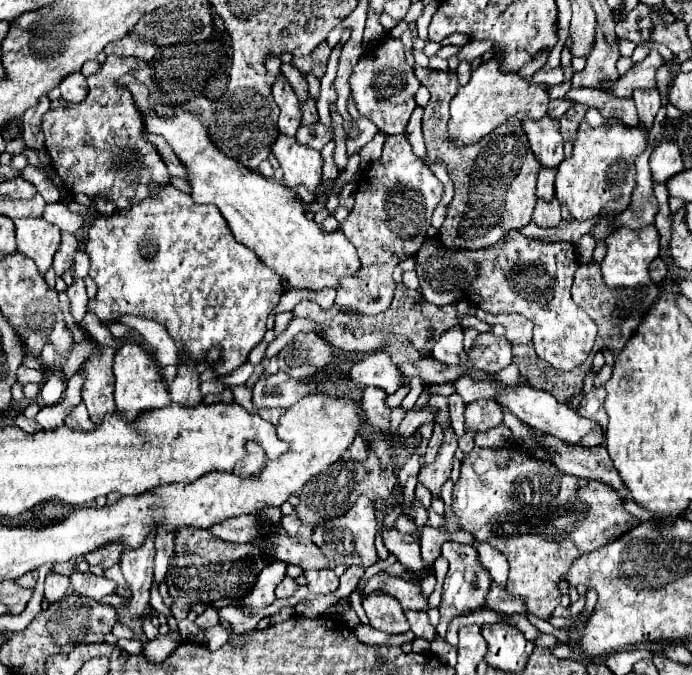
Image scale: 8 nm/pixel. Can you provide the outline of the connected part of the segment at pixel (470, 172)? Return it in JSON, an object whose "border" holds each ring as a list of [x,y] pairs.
{"border":[[[414,66],[414,72],[422,86],[430,90],[430,102],[424,108],[422,132],[428,148],[426,164],[442,160],[448,166],[448,174],[454,182],[454,200],[450,202],[446,220],[440,230],[440,242],[444,246],[478,250],[496,244],[504,232],[512,228],[524,228],[536,204],[536,178],[540,172],[540,162],[528,146],[528,138],[520,122],[504,122],[480,138],[472,146],[452,146],[448,142],[448,120],[450,120],[450,100],[458,90],[458,76],[454,70],[434,72],[430,68]]]}

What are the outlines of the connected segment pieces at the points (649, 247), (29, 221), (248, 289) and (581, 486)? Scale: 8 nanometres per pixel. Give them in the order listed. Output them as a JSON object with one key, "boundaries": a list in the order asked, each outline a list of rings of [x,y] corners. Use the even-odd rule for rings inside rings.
{"boundaries":[[[[654,224],[642,228],[642,230],[630,230],[630,228],[614,228],[610,232],[610,236],[606,238],[608,242],[608,250],[606,250],[606,256],[600,264],[602,268],[602,276],[604,276],[604,282],[610,286],[610,288],[616,288],[616,286],[638,286],[638,284],[644,284],[644,282],[650,282],[650,276],[648,276],[648,264],[658,256],[658,250],[660,250],[660,236],[658,236],[658,230]]],[[[20,218],[16,224],[18,252],[32,258],[44,274],[52,266],[52,258],[60,246],[60,228],[44,218]]],[[[160,186],[160,190],[158,190],[156,194],[150,194],[150,196],[148,196],[146,200],[142,200],[142,202],[134,202],[128,210],[114,210],[112,214],[100,214],[100,212],[94,214],[94,220],[92,220],[90,230],[88,230],[86,254],[90,256],[90,278],[92,278],[92,280],[96,282],[96,286],[98,286],[98,294],[96,294],[94,300],[90,300],[88,310],[94,312],[94,314],[102,320],[104,326],[108,326],[110,320],[116,322],[122,314],[138,314],[138,316],[156,320],[156,322],[160,322],[160,324],[164,324],[164,326],[168,328],[168,334],[174,338],[176,346],[178,346],[178,348],[184,346],[184,348],[188,350],[188,354],[190,354],[192,358],[196,358],[198,362],[204,360],[204,356],[206,356],[206,352],[208,352],[210,346],[220,346],[220,348],[222,348],[222,358],[220,358],[220,362],[218,362],[216,368],[214,368],[214,372],[218,372],[218,374],[228,374],[228,372],[236,370],[238,366],[242,366],[242,364],[248,360],[250,350],[252,350],[258,342],[264,340],[264,334],[266,334],[266,318],[268,318],[268,314],[276,308],[276,304],[278,304],[278,300],[280,300],[280,294],[282,294],[282,290],[284,290],[284,280],[276,274],[276,270],[268,270],[268,266],[264,266],[264,264],[256,258],[256,254],[254,254],[252,250],[248,250],[246,246],[240,246],[240,244],[234,240],[234,236],[232,236],[232,232],[230,232],[224,216],[220,214],[220,210],[218,210],[216,206],[212,206],[212,204],[198,204],[198,202],[192,200],[190,194],[186,194],[186,192],[182,192],[182,190],[176,190],[174,186]]],[[[476,446],[476,448],[474,448],[468,456],[464,456],[464,460],[462,460],[462,472],[460,472],[460,478],[458,478],[458,482],[454,484],[454,492],[452,492],[452,510],[454,510],[456,518],[458,518],[458,524],[446,522],[448,532],[456,532],[456,528],[466,530],[466,532],[470,532],[478,542],[488,542],[490,546],[494,546],[496,550],[500,550],[500,552],[506,556],[508,564],[510,564],[510,572],[508,572],[508,592],[518,594],[518,596],[524,596],[528,610],[530,610],[534,616],[538,616],[538,618],[542,618],[542,620],[548,620],[548,618],[552,616],[552,612],[554,612],[556,606],[570,606],[570,600],[568,600],[568,598],[562,594],[562,590],[560,590],[560,582],[566,578],[572,562],[574,562],[576,558],[580,558],[582,554],[588,554],[588,552],[592,552],[592,550],[596,550],[596,548],[600,548],[600,546],[604,546],[604,544],[620,538],[620,536],[610,536],[610,520],[614,520],[616,510],[624,510],[624,500],[622,500],[622,498],[618,496],[618,492],[612,490],[608,484],[598,482],[598,480],[584,480],[584,478],[576,478],[576,476],[570,476],[570,474],[562,474],[562,472],[556,470],[548,460],[536,460],[536,458],[532,458],[530,454],[526,454],[522,448],[490,450],[490,448],[478,448],[478,446]],[[552,492],[562,492],[562,496],[552,498]],[[562,504],[588,504],[588,506],[586,506],[586,516],[582,514],[584,508],[580,510],[580,506],[564,506],[566,512],[562,514]],[[570,514],[576,516],[574,522],[572,522],[574,528],[568,528],[568,526],[562,528],[562,516],[570,516]]]]}

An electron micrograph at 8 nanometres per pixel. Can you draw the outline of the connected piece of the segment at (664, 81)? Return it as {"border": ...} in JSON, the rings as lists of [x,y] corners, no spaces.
{"border":[[[662,66],[658,72],[656,72],[656,88],[660,90],[660,94],[662,94],[662,105],[666,106],[664,102],[668,103],[668,86],[670,86],[670,82],[672,82],[672,74],[670,74],[670,70],[666,68],[666,66]]]}

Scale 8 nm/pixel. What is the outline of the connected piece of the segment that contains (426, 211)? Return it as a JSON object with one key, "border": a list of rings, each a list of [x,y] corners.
{"border":[[[404,134],[400,136],[390,136],[384,144],[382,156],[378,160],[374,160],[360,176],[358,180],[358,190],[354,196],[354,208],[350,210],[350,214],[346,216],[346,220],[340,222],[340,230],[344,232],[344,236],[356,246],[358,258],[360,258],[360,274],[358,278],[352,278],[352,286],[344,286],[344,280],[338,288],[338,296],[336,302],[344,308],[350,306],[350,310],[358,312],[358,314],[380,314],[384,310],[388,310],[392,298],[394,298],[394,280],[392,280],[392,270],[396,268],[396,264],[408,256],[414,256],[422,242],[424,242],[424,234],[430,228],[430,218],[434,208],[438,206],[440,198],[442,198],[442,182],[430,172],[430,168],[412,152],[412,146],[408,142],[408,138]]]}

